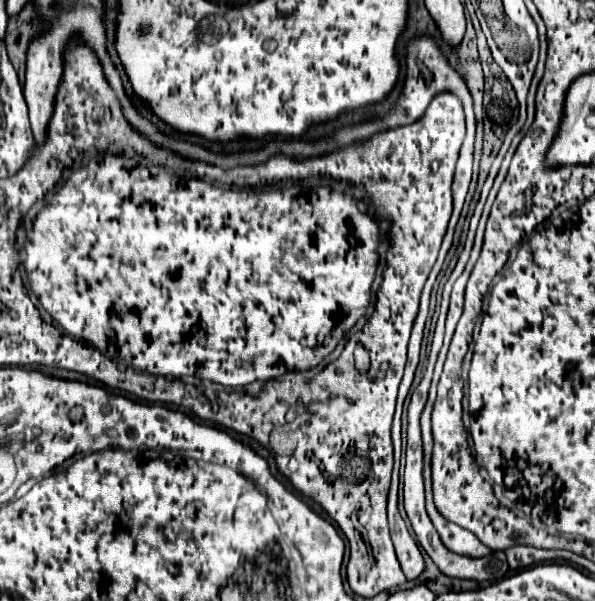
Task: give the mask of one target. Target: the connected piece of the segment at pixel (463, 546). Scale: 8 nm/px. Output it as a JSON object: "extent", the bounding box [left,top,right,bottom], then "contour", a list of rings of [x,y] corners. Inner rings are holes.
{"extent":[425,490,491,558],"contour":[[[425,490],[425,498],[427,498],[427,514],[431,516],[435,530],[439,532],[439,536],[447,548],[451,548],[455,554],[463,554],[463,556],[471,556],[471,558],[483,558],[483,556],[491,554],[491,550],[485,548],[477,540],[475,534],[471,534],[469,530],[463,530],[463,528],[449,526],[449,522],[435,508],[435,502],[433,502],[433,496],[429,494],[429,490]]]}

